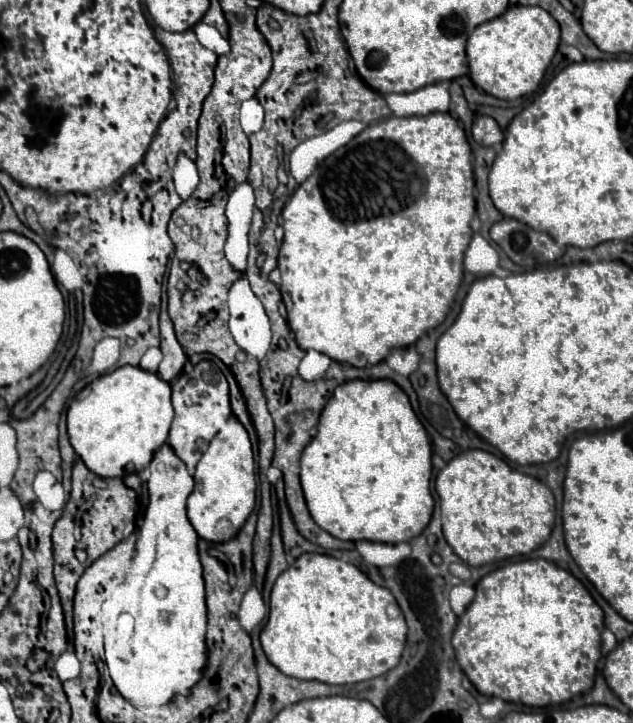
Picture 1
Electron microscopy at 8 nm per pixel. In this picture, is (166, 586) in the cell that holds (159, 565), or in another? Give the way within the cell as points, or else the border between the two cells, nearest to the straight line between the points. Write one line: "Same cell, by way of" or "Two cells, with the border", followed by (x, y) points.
Same cell, by way of (167, 576)

